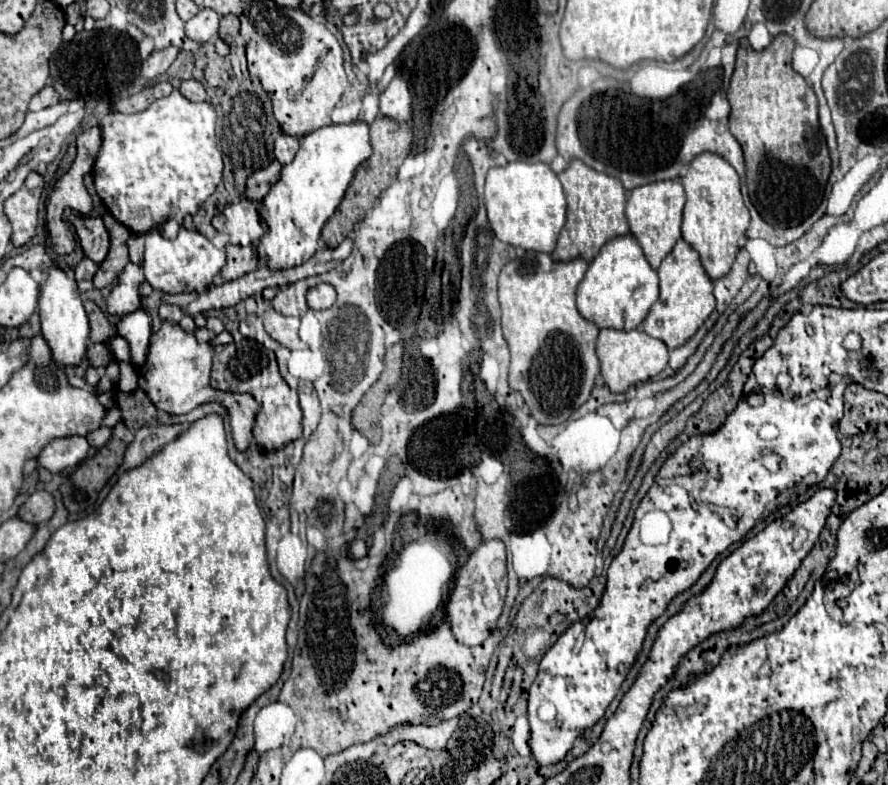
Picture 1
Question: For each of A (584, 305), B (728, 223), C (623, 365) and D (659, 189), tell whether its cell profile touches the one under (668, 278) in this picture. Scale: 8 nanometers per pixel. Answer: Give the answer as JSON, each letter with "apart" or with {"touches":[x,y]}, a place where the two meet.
{"A":{"touches":[655,300]},"B":{"touches":[699,257]},"C":{"touches":[655,338]},"D":{"touches":[668,253]}}

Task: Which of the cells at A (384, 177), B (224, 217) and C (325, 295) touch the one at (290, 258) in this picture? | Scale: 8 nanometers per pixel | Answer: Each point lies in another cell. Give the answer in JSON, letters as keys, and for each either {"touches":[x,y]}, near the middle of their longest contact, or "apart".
{"A":{"touches":[348,185]},"B":{"touches":[262,222]},"C":"apart"}

